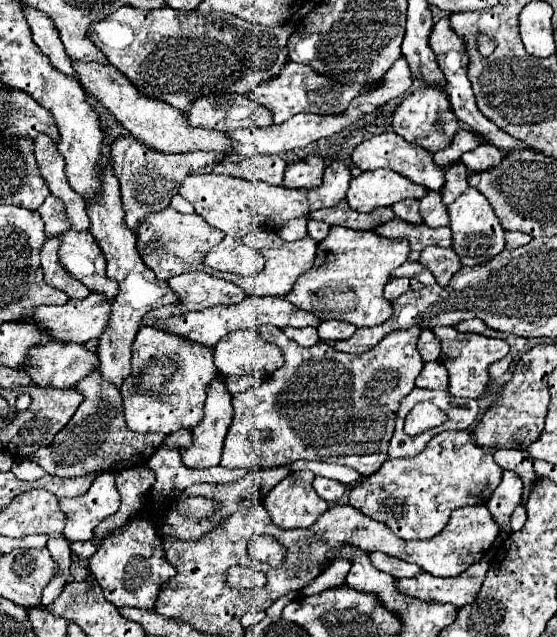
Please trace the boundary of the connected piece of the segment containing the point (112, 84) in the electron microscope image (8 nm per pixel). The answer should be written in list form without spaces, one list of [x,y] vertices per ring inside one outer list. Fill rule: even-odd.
[[[72,62],[74,70],[78,72],[80,84],[86,92],[96,96],[112,114],[114,118],[142,144],[146,144],[152,150],[164,152],[164,154],[184,154],[192,150],[202,150],[202,152],[220,152],[224,156],[234,154],[236,142],[228,138],[224,132],[218,130],[208,130],[208,128],[192,128],[188,124],[188,116],[182,110],[176,110],[164,102],[156,102],[152,98],[142,96],[128,78],[124,78],[114,66],[106,64],[96,64],[96,62]]]

